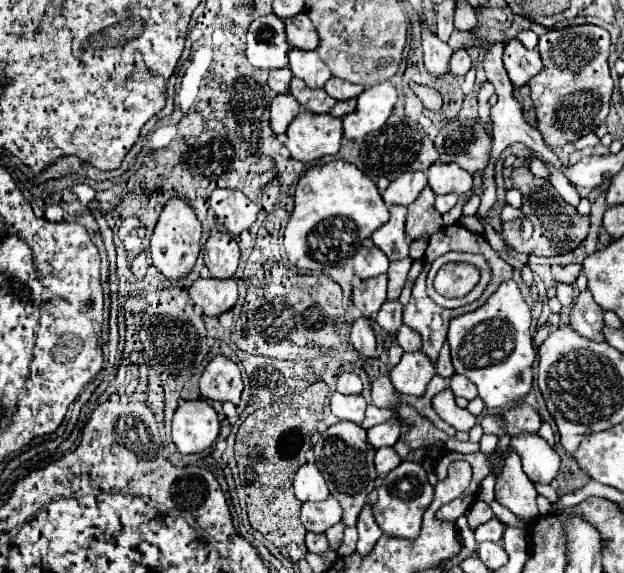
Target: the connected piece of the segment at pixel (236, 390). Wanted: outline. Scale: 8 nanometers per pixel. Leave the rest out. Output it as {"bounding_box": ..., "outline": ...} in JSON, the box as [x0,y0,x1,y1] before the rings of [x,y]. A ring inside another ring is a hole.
{"bounding_box":[199,355,243,405],"outline":[[[217,355],[203,371],[199,379],[201,395],[211,401],[231,401],[233,405],[239,405],[239,397],[243,391],[243,379],[239,367],[223,357]]]}

